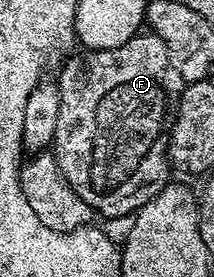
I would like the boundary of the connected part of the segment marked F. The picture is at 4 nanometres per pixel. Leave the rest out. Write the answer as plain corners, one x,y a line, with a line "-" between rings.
139,33
130,38
121,47
108,49
91,49
81,50
77,57
69,56
63,62
64,66
60,69
58,84
60,87
60,102
58,103
58,131
54,131
54,139
51,148
54,150
54,156
66,183
78,191
82,199
97,214
104,217
124,217
135,214
136,210
141,209
158,191
162,191
165,185
169,184
170,162
168,159
168,134
171,132
171,122
175,117
176,104
180,99
181,91
184,89
186,82
181,78
181,73
173,65
172,58
169,55
168,48
162,43
157,36
151,33

